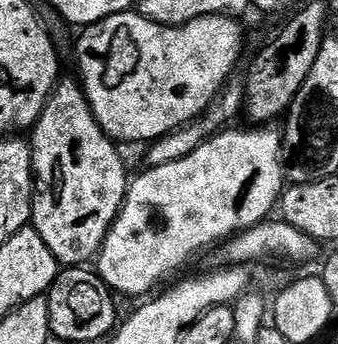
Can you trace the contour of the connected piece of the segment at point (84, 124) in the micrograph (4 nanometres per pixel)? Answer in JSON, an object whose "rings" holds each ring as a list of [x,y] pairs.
{"rings":[[[64,81],[54,86],[41,116],[31,128],[31,160],[33,162],[33,178],[35,180],[31,192],[31,227],[43,241],[43,245],[57,259],[58,264],[77,267],[94,258],[101,250],[103,241],[117,220],[121,206],[125,200],[127,178],[125,179],[125,163],[117,156],[113,147],[108,147],[101,140],[101,131],[88,111],[88,106],[80,107],[73,99],[82,98],[80,86],[72,87]]]}

